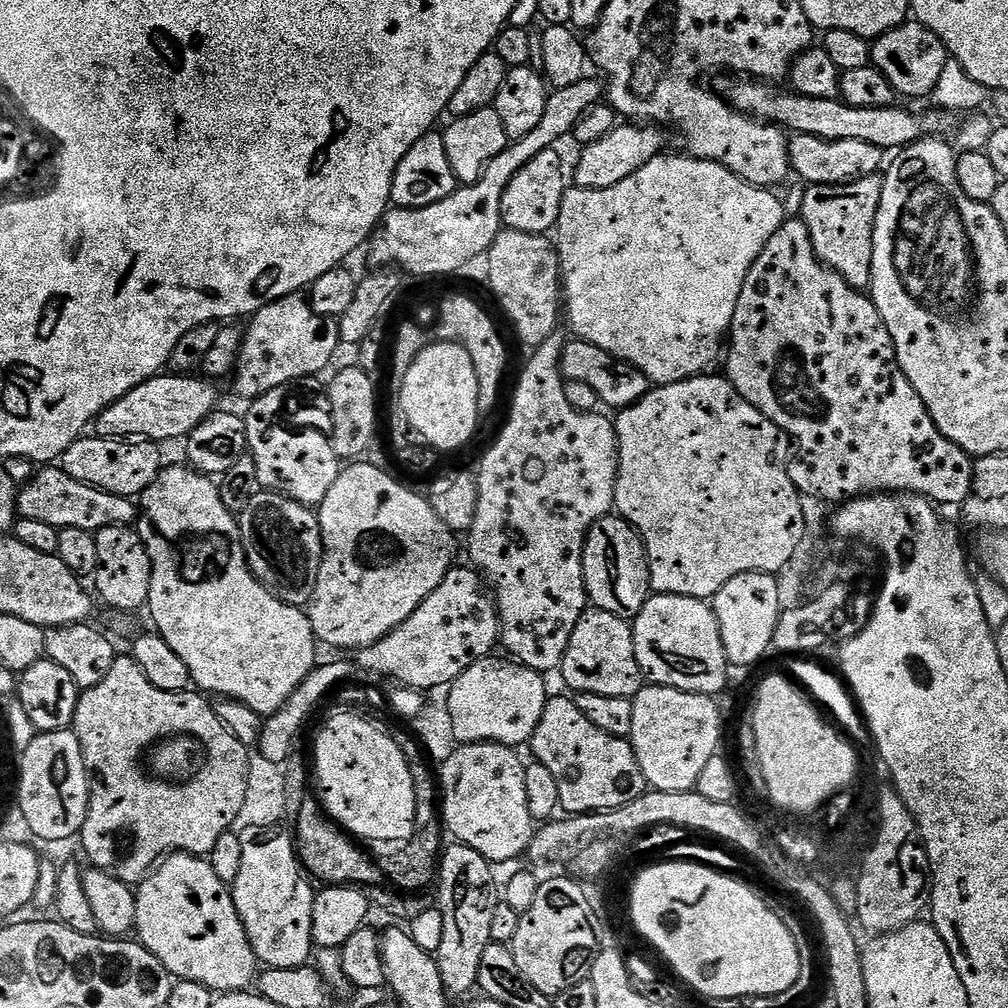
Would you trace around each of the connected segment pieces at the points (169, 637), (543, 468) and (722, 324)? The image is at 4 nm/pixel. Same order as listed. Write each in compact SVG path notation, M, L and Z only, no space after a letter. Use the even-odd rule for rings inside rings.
M191 466L183 467L165 467L158 473L156 480L150 482L148 489L140 493L138 497L138 515L134 527L137 534L142 538L152 563L150 594L148 595L146 612L152 615L152 620L156 623L153 624L155 631L159 632L160 637L166 642L166 646L170 646L170 650L174 650L174 654L178 654L178 658L182 658L182 662L186 662L186 670L191 683L201 693L209 694L208 692L213 692L213 697L237 700L246 706L250 706L250 710L254 710L262 718L267 718L288 703L290 694L294 694L294 690L298 690L301 682L311 674L313 668L317 667L316 648L318 649L318 641L312 629L312 623L304 608L295 608L286 602L282 602L274 593L268 592L266 586L261 584L249 570L248 559L244 553L244 543L240 537L240 525L234 513L226 510L226 506L222 506L217 481L211 476L205 476L204 473L196 471Z
M553 334L546 338L531 353L532 356L524 364L520 377L516 380L516 393L512 396L512 409L508 412L508 421L500 432L500 437L492 444L492 449L484 456L480 464L480 472L476 476L478 486L478 510L474 514L474 522L468 527L466 539L468 539L468 560L475 571L479 572L486 581L491 595L496 602L496 610L500 614L500 644L505 648L507 655L513 661L525 664L541 674L555 673L560 667L566 654L566 646L570 646L570 634L574 634L574 626L578 626L578 618L589 607L588 591L584 585L584 543L588 537L588 531L603 516L613 511L616 502L616 475L620 469L620 447L616 441L616 425L611 419L600 416L599 411L579 412L570 406L566 398L566 383L564 375L560 373L560 358L566 343L565 337Z
M661 154L654 157L650 162L646 162L646 166L642 166L642 170L634 170L634 174L630 174L630 178L622 178L622 182L618 182L618 186L606 186L606 190L590 190L589 188L578 188L568 186L564 189L564 197L562 198L562 210L558 214L558 222L554 229L554 243L556 245L556 253L560 255L560 275L562 277L562 304L568 308L568 324L572 327L571 335L573 337L590 342L594 346L598 346L598 350L606 350L606 354L610 354L614 358L618 358L622 362L626 362L630 366L634 366L642 374L646 374L646 378L653 385L673 384L674 382L682 382L688 380L691 376L699 376L707 373L708 368L716 360L716 355L721 355L722 345L725 343L726 337L732 327L732 319L734 318L734 306L738 306L738 294L742 294L742 282L746 282L746 274L750 274L750 266L754 266L754 262L758 258L758 254L762 254L762 250L766 250L766 242L770 242L770 238L774 238L774 234L779 230L781 224L784 223L786 216L784 213L784 205L781 197L775 191L767 188L759 188L753 184L747 184L742 178L738 178L730 170L726 170L726 166L715 164L709 160L695 160L694 157L687 154L679 154L680 156L668 156L669 154Z

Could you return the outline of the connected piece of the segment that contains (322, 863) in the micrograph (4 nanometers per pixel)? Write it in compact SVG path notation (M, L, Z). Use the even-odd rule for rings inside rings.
M306 796L294 818L294 843L301 867L315 880L326 886L381 886L386 877L383 867L377 864L358 847L341 829L326 816L320 802Z

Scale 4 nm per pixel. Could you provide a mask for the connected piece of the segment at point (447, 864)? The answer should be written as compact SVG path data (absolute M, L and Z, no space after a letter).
M455 842L449 845L443 849L438 869L438 907L442 914L444 937L434 959L449 997L457 998L477 987L482 953L492 943L490 926L498 903L498 880L496 884L492 877L493 865L485 856L478 854L478 850L470 850L470 846Z

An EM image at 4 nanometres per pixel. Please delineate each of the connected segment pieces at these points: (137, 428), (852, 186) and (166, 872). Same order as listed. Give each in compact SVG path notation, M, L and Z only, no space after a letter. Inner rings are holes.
M192 374L151 376L146 382L142 382L142 386L134 386L134 390L130 390L130 394L118 398L118 402L114 402L110 406L106 406L106 410L102 410L102 414L97 416L94 421L95 435L105 436L108 440L139 438L153 442L165 442L164 440L183 441L205 418L211 416L218 408L216 392L212 389L215 387L207 379L199 378L200 380L195 380L196 378Z
M883 175L867 176L849 184L814 184L806 187L799 219L810 234L816 256L833 268L852 288L864 290L872 282L874 222L882 202Z
M187 852L171 853L163 857L140 881L135 894L135 935L139 943L152 952L154 958L158 958L158 962L162 962L162 966L166 966L176 980L200 982L214 994L242 992L253 987L258 975L256 955L238 918L229 885L224 884L218 874L214 874L207 859L190 856Z

